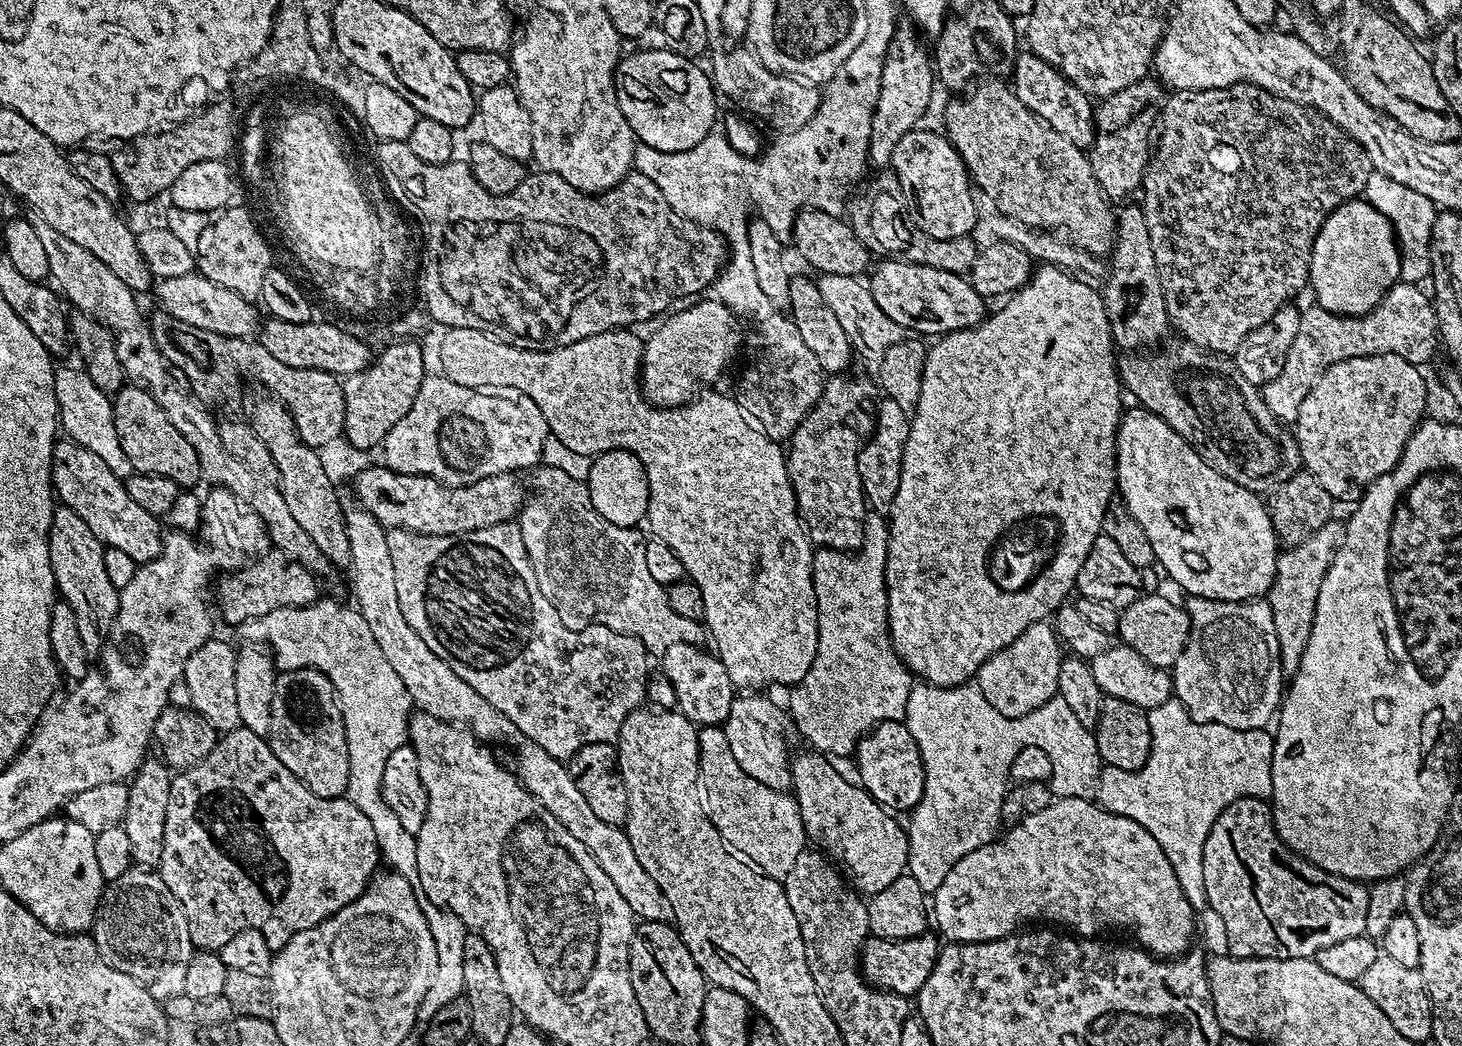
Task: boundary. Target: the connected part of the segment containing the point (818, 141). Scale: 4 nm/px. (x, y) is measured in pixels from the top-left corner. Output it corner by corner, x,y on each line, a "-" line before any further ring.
864,55
851,56
844,63
843,74
837,76
834,81
836,89
833,92
823,93
820,109
814,118
810,118
810,122
806,122
806,126
796,128
793,132
783,133
779,137
781,140
769,148
767,145
758,158
743,156
738,150
734,150
723,134
708,135
692,149
682,150
680,153
664,153
652,146
637,143
639,172
650,178
650,182
654,182
658,190
662,190
666,202
670,202
672,209
702,226
714,229
724,237
730,259
716,280
714,296
721,304
731,309
741,321
759,322
774,315
770,294
762,290
762,282
758,282
758,273
754,270
754,262
750,258
748,211
753,208
759,219
764,220
782,238
791,237
796,217
805,208
817,208
831,216
843,217
850,200
850,193
861,183
860,175
863,174
864,167
866,169
869,167
872,122
880,102
884,65
881,57

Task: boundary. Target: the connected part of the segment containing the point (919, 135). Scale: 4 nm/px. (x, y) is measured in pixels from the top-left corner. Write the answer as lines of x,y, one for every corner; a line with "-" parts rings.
920,131
907,132
900,139
891,162
894,175
902,182
905,193
910,194
919,231
936,240
967,236
976,224
976,200
972,197
974,184
969,170
947,135

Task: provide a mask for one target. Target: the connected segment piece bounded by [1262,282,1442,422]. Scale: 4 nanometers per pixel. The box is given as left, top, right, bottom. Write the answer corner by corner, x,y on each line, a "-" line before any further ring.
1397,282
1380,299
1380,305
1364,316
1339,316
1319,306
1303,309
1298,338
1294,338
1294,346
1290,346
1290,354
1286,354
1282,374
1263,385
1262,395
1268,409
1281,422
1294,422
1306,394
1314,390
1318,378
1322,378
1334,362
1342,362
1346,358
1398,354
1412,364
1424,366
1435,354
1436,347
1441,347
1442,320
1436,314
1433,297
1429,293
1427,296
1422,289
1420,284

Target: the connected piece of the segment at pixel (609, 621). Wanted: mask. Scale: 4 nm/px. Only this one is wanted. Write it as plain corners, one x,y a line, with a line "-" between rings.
540,466
531,476
530,499
520,509
518,517
520,532
524,535
524,545
528,547
528,557
532,559
538,586
542,586
542,594
550,598
554,610
558,610
558,618
562,618
567,628
577,632
591,624
606,626
638,638
652,654
663,654
675,644
700,646
705,643
705,625
699,620
682,618
670,606
666,588
650,574
646,566
646,536
640,530
606,522
606,518
594,510
594,502
590,502
587,483
570,478
570,474
565,474
563,470

